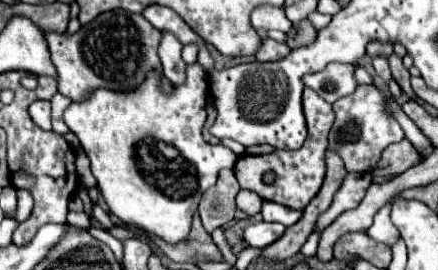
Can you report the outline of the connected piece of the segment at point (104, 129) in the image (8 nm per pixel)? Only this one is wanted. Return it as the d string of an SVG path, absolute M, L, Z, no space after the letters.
M193 63L187 67L187 79L183 85L175 87L171 95L163 95L161 89L159 89L159 75L157 73L149 73L149 79L143 81L143 85L139 89L135 89L135 93L111 93L109 89L97 89L95 93L91 93L91 97L87 97L87 101L83 101L83 105L73 105L65 111L65 123L67 127L79 137L81 141L81 147L85 149L89 161L91 161L91 171L97 179L97 189L101 191L101 195L105 197L105 203L109 203L109 211L119 217L123 223L129 223L129 225L139 225L143 227L147 233L163 239L167 245L179 245L179 243L187 243L189 241L189 229L191 229L191 219L193 219L193 213L197 211L197 205L199 205L199 199L201 199L201 193L205 189L209 189L211 185L215 185L217 181L217 173L219 169L223 167L233 167L235 161L237 161L237 155L231 151L231 149L225 149L223 145L211 145L203 139L203 123L207 119L207 111L205 111L205 105L207 105L207 93L209 91L209 79L207 79L207 73L203 73L203 69L199 67L199 63Z

